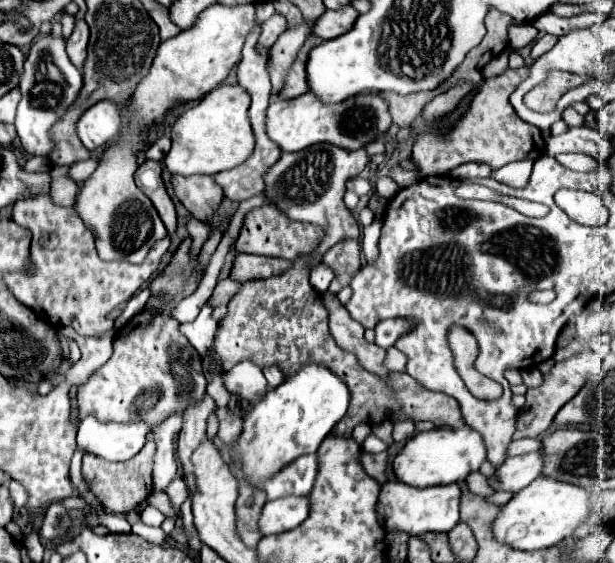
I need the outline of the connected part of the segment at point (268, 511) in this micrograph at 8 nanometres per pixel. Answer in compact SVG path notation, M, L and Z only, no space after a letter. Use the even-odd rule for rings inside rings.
M284 497L268 501L262 509L258 527L262 535L278 535L298 527L308 517L308 497Z

